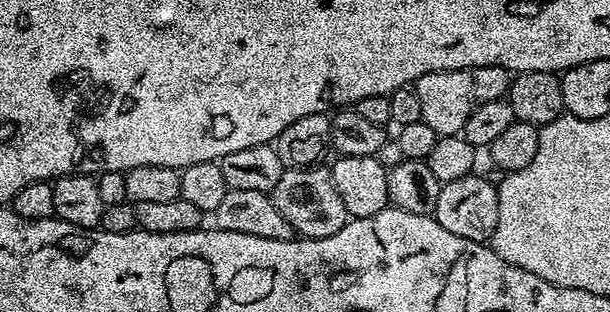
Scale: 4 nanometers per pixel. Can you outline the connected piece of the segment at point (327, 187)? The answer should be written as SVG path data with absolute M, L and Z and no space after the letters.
M315 164L305 168L286 168L280 176L280 184L272 191L276 204L276 212L292 224L295 235L303 238L323 238L340 232L348 221L344 208L344 200L340 200L340 192L336 192L336 184L332 184L329 169Z

